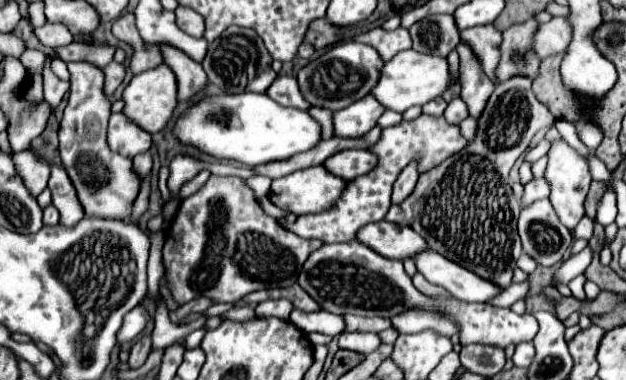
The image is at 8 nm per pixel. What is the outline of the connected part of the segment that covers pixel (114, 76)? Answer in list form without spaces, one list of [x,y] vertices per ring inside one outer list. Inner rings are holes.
[[[110,62],[106,68],[104,68],[104,74],[106,74],[106,84],[104,84],[104,90],[106,90],[106,96],[110,96],[124,80],[124,66],[118,64],[118,62]]]

